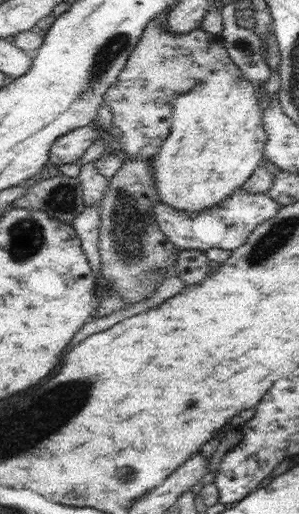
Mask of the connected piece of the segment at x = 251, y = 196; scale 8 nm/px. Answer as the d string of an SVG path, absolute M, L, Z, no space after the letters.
M243 187L237 188L220 204L205 208L201 212L186 212L172 208L158 200L151 208L151 215L156 219L164 236L180 249L224 248L234 250L249 239L250 233L269 218L274 218L282 205L264 192L248 192Z

